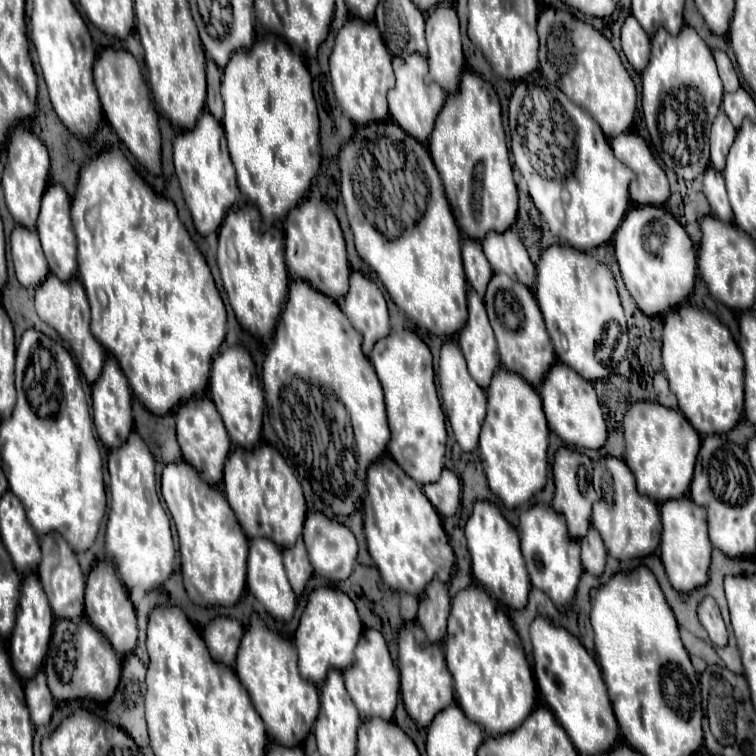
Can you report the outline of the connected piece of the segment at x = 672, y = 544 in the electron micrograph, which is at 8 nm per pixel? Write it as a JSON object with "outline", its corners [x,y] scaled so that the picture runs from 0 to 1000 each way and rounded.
{"outline":[[[913,656],[889,659],[889,661],[876,664],[876,669],[873,669],[873,683],[876,683],[876,693],[878,693],[873,735],[881,749],[884,765],[897,783],[913,783],[915,778],[923,778],[923,775],[934,772],[934,767],[937,767],[942,720],[937,712],[934,680],[937,680],[934,672],[926,672]]]}

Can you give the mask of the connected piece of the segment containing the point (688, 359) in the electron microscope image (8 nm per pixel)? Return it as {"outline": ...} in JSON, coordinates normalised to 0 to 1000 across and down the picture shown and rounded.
{"outline":[[[905,399],[878,418],[876,481],[878,495],[889,508],[889,519],[894,519],[899,545],[913,556],[926,577],[960,574],[979,558],[979,550],[984,545],[984,471],[971,452],[963,431],[955,429],[942,413]]]}

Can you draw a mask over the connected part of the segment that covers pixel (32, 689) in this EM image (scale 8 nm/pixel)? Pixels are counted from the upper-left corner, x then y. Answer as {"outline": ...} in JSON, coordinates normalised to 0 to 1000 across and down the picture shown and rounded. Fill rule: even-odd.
{"outline":[[[58,886],[48,889],[45,897],[34,899],[32,915],[34,915],[34,931],[37,931],[45,960],[63,958],[69,950],[69,942],[71,942],[71,923],[61,905]]]}

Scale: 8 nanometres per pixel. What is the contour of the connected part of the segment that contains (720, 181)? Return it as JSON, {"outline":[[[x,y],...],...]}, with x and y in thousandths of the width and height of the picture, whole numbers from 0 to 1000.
{"outline":[[[939,220],[931,230],[931,257],[939,267],[942,283],[958,294],[968,294],[968,275],[960,259],[960,246],[958,246],[958,230]]]}

